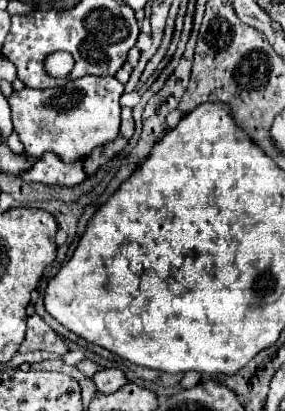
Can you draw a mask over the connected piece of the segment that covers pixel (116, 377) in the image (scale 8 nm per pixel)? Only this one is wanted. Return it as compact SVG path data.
M101 369L91 377L91 381L95 383L95 389L101 395L109 395L127 383L125 373L119 369Z

